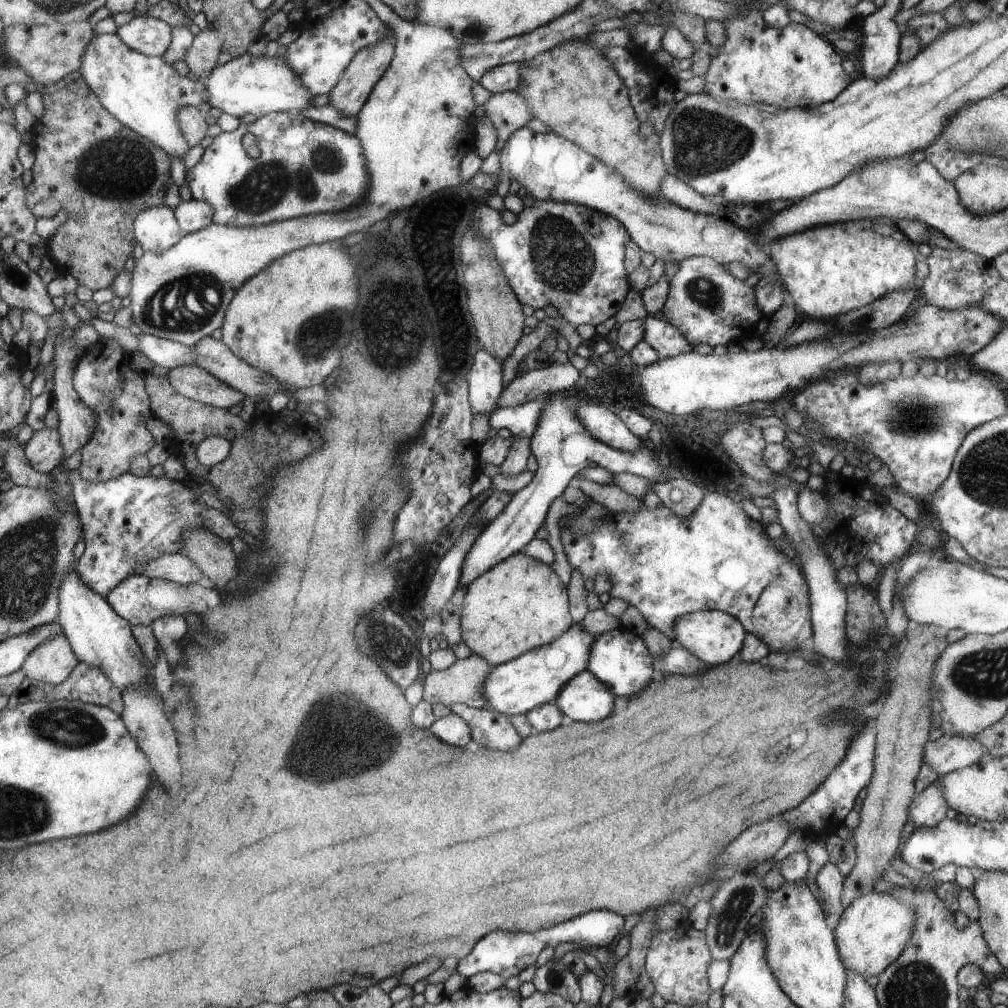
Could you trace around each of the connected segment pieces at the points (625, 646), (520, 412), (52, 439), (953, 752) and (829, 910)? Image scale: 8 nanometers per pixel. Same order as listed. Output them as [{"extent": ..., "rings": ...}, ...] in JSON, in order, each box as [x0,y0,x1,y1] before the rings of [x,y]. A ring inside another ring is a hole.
[{"extent":[588,626,655,696],"rings":[[[623,626],[616,630],[601,634],[595,638],[591,647],[590,664],[588,671],[593,672],[606,686],[614,688],[618,696],[634,696],[642,692],[652,682],[655,658],[649,651],[642,636]]]},{"extent":[489,396,549,439],"rings":[[[542,396],[540,399],[518,405],[517,407],[506,407],[498,409],[489,416],[489,423],[492,429],[502,430],[508,428],[512,436],[523,436],[531,439],[534,431],[537,430],[538,421],[541,419],[542,405],[549,396]]]},{"extent":[23,426,65,475],"rings":[[[46,426],[36,431],[24,443],[23,449],[28,464],[39,473],[48,475],[65,460],[60,433]]]},{"extent":[923,735,986,776],"rings":[[[942,735],[925,744],[923,764],[939,776],[976,764],[986,754],[984,746],[968,738]]]},{"extent":[814,863,845,917],"rings":[[[826,863],[819,872],[814,875],[820,894],[822,895],[821,904],[826,905],[825,914],[838,914],[841,917],[845,909],[841,903],[841,894],[845,878],[833,863]]]}]

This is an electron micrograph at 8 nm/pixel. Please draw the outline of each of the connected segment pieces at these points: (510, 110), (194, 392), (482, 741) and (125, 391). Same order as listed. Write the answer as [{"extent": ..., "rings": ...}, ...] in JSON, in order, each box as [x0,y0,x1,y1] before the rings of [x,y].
[{"extent":[482,91,534,144],"rings":[[[512,91],[495,93],[482,104],[482,108],[486,116],[493,120],[494,126],[497,126],[500,144],[507,141],[516,129],[526,127],[534,118],[529,102]]]},{"extent":[166,365,246,409],"rings":[[[198,365],[173,368],[166,376],[182,396],[193,401],[223,409],[243,406],[246,395],[219,381],[213,374]]]},{"extent":[450,703,522,750],"rings":[[[456,703],[450,705],[452,713],[461,716],[470,727],[471,738],[484,748],[516,750],[522,744],[522,737],[512,725],[506,713],[475,709],[470,705]]]},{"extent":[73,336,154,483],"rings":[[[100,336],[93,345],[83,350],[80,362],[73,372],[73,386],[83,403],[91,408],[98,418],[93,435],[80,450],[82,459],[77,471],[89,483],[108,483],[109,480],[130,473],[134,458],[138,454],[146,454],[154,446],[152,434],[145,425],[152,416],[152,401],[149,399],[149,393],[144,392],[144,378],[132,368],[130,358],[122,352],[120,344],[114,338],[106,339]]]}]

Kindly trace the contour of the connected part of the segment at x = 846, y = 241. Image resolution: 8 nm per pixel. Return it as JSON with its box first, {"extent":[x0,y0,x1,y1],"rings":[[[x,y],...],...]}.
{"extent":[766,219,920,320],"rings":[[[872,219],[818,225],[804,232],[773,240],[766,246],[774,268],[792,297],[801,317],[835,320],[840,315],[866,306],[887,292],[919,282],[915,264],[920,260],[918,245],[902,232],[882,236],[872,230]]]}

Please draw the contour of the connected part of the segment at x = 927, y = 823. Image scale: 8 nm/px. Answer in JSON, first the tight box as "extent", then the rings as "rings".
{"extent":[909,777,949,828],"rings":[[[937,777],[924,789],[917,793],[909,808],[915,828],[928,827],[938,824],[947,817],[949,809],[943,793],[943,786]]]}

